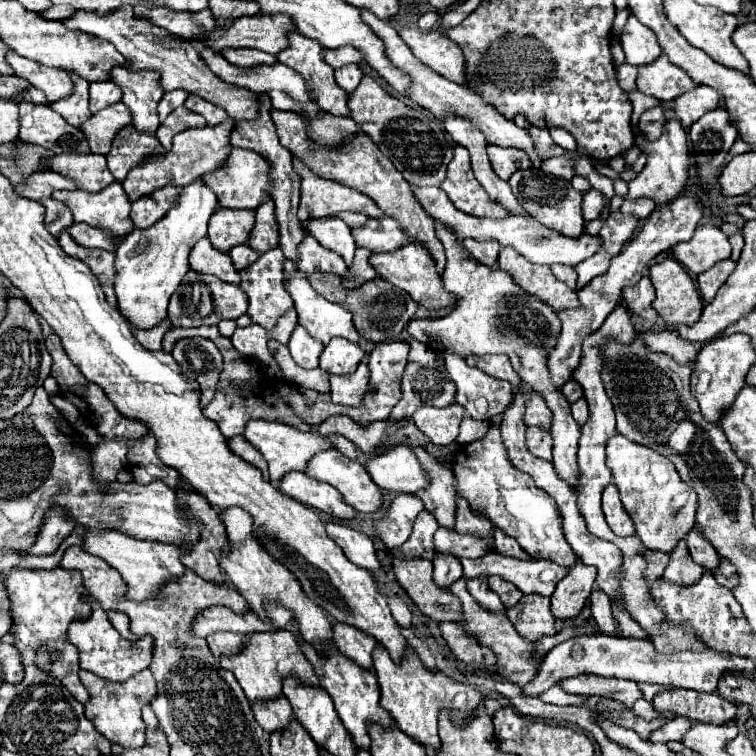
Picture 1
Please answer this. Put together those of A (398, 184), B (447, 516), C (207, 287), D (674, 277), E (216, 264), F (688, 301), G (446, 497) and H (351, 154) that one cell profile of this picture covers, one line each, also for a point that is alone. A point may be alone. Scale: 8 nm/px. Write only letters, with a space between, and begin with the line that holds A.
A H
B G
C
D F
E

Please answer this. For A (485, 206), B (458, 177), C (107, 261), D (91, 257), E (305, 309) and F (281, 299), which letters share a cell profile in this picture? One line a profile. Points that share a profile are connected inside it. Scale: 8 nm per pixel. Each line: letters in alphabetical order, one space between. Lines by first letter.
A B
C D
E
F

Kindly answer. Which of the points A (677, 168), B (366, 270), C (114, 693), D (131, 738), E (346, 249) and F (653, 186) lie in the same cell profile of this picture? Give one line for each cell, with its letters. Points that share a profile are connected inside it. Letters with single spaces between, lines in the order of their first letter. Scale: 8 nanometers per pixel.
A F
B
C D
E

